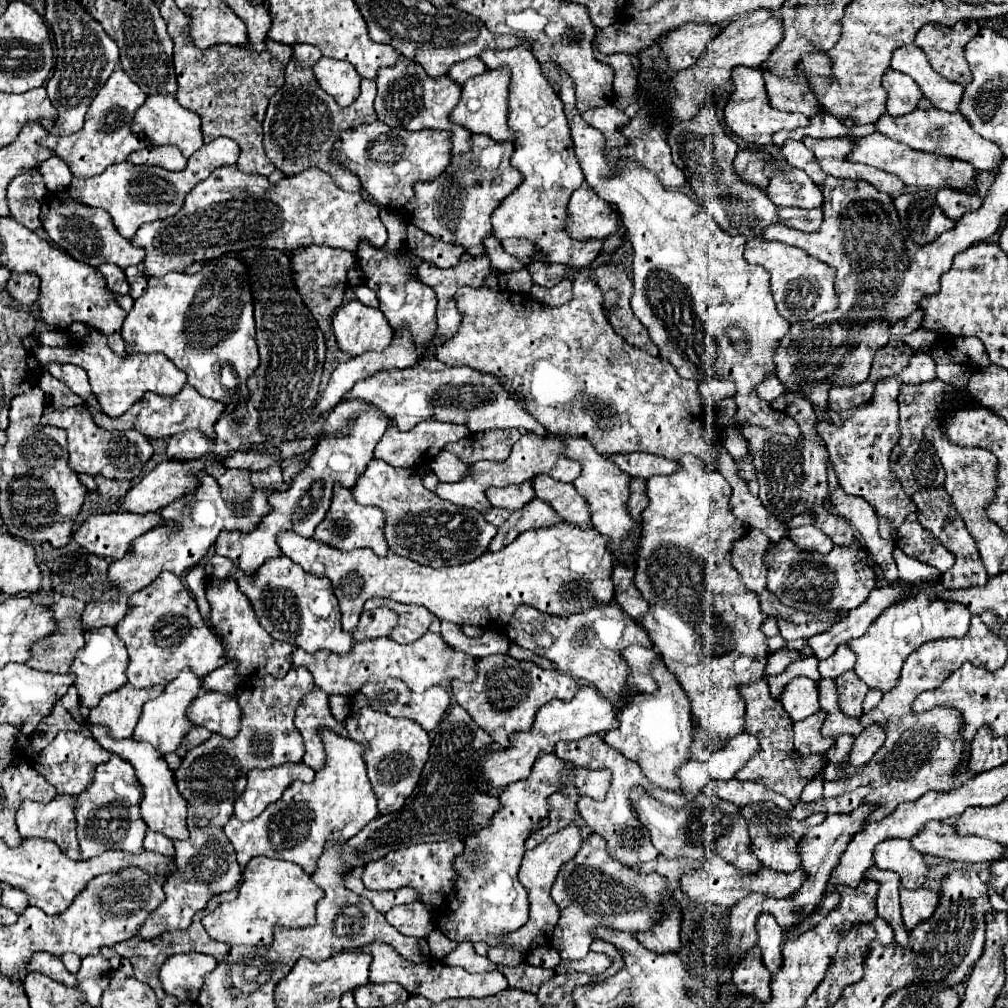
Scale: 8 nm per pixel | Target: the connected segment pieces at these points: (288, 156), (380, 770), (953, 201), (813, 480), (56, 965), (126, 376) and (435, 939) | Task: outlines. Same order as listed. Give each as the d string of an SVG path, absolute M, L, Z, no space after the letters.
M294 45L294 57L290 63L290 67L292 65L294 67L286 69L286 83L278 93L270 97L270 105L264 119L264 149L268 159L284 175L298 175L310 167L318 167L318 169L324 169L324 173L330 171L330 177L334 177L334 183L340 189L360 191L358 177L354 173L348 173L340 165L334 165L334 161L330 159L330 149L340 131L376 121L376 115L374 115L376 83L373 80L362 79L358 99L352 105L342 109L318 85L302 85L302 75L306 73L310 75L312 65L316 65L320 57L322 53L314 45Z
M360 691L353 694L350 700L350 716L356 717L358 723L344 723L344 727L348 735L354 737L354 741L366 745L366 767L372 789L378 797L378 811L380 813L398 811L404 805L406 797L414 791L420 779L420 771L428 761L430 749L428 733L410 719L392 719L386 713L374 711Z
M940 189L938 195L938 207L954 221L962 217L966 211L974 211L982 205L982 197L976 193L958 193L958 189Z
M742 427L744 437L750 441L752 461L756 465L756 475L760 483L760 501L762 505L778 517L778 521L788 523L792 517L802 513L814 515L814 525L824 531L834 545L852 545L856 539L854 529L848 521L844 521L840 515L830 513L824 507L824 501L828 497L828 481L826 481L826 465L828 465L828 453L824 447L824 441L818 437L816 429L804 433L800 439L792 443L774 443L768 439L768 433L758 427Z
M34 953L34 957L30 957L30 965L26 967L26 973L22 973L22 981L28 973L44 973L50 979L54 979L58 983L64 983L66 987L76 987L78 985L76 975L68 973L64 969L62 961L56 955L50 955L50 953Z
M90 329L90 343L88 345L66 347L66 349L42 347L40 345L38 349L34 349L34 357L38 359L38 363L44 369L52 361L80 365L88 373L92 393L96 395L102 411L108 417L124 415L148 391L152 391L156 395L176 395L186 385L186 373L178 371L176 365L168 357L164 357L164 355L144 355L144 353L132 353L128 357L116 357L112 353L112 349L108 347L106 335L96 333L92 329Z
M434 929L434 931L426 937L426 941L428 941L428 945L430 945L432 957L438 959L438 961L442 961L442 959L456 947L456 943L450 941L450 939L446 939L438 929Z

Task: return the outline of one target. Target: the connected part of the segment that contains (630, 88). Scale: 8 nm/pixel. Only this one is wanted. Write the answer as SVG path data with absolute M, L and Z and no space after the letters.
M594 49L594 57L602 63L610 65L614 69L614 105L624 111L634 101L634 89L638 89L638 73L634 73L634 65L628 55L616 53L616 55L602 55L598 49Z

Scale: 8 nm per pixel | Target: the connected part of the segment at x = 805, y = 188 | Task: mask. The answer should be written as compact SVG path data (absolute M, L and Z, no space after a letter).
M800 169L774 171L768 185L768 197L780 207L814 209L824 203L818 185L814 185L814 181Z

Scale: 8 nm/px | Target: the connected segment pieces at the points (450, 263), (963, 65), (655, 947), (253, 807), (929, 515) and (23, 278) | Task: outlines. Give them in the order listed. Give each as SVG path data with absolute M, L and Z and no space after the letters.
M408 225L408 245L422 261L430 261L438 267L454 267L464 255L464 249L460 245L430 237L416 225Z
M960 21L954 27L924 25L918 31L914 45L926 53L936 73L952 83L960 83L966 87L972 79L972 73L968 61L964 59L964 47L970 39L976 37L978 31L978 21Z
M674 907L654 929L638 933L636 939L650 951L656 953L676 953L680 947L680 907Z
M284 763L272 769L252 769L248 773L248 785L234 803L234 817L240 821L256 819L268 805L276 803L284 789L294 781L310 783L315 771L304 763Z
M920 489L914 497L916 503L916 513L918 513L918 521L920 525L924 525L924 529L928 529L948 551L952 551L956 555L956 565L942 575L942 585L946 589L962 589L962 587L972 587L972 585L984 585L988 579L988 573L982 565L980 553L976 549L976 543L972 539L972 535L968 533L962 517L958 515L956 507L950 501L950 495L944 489Z
M32 273L12 275L6 285L8 295L20 305L32 305L38 299L38 289L40 289L40 279Z

